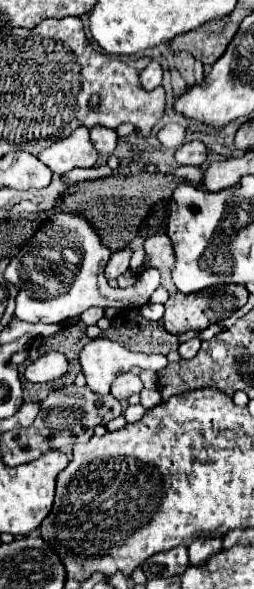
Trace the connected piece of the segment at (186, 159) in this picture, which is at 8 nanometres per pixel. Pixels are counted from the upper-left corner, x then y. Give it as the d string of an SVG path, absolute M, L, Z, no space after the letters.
M186 142L174 152L174 158L180 166L202 166L206 160L206 146L202 142Z

